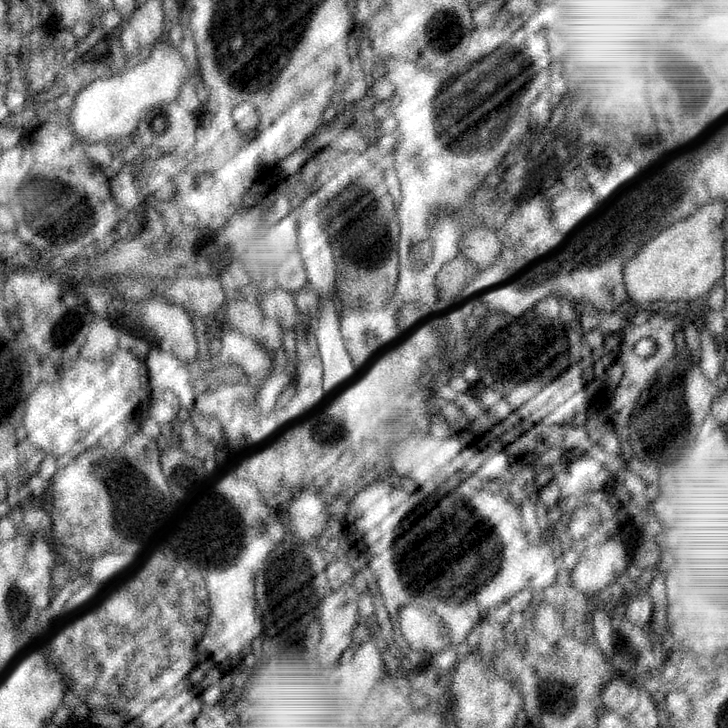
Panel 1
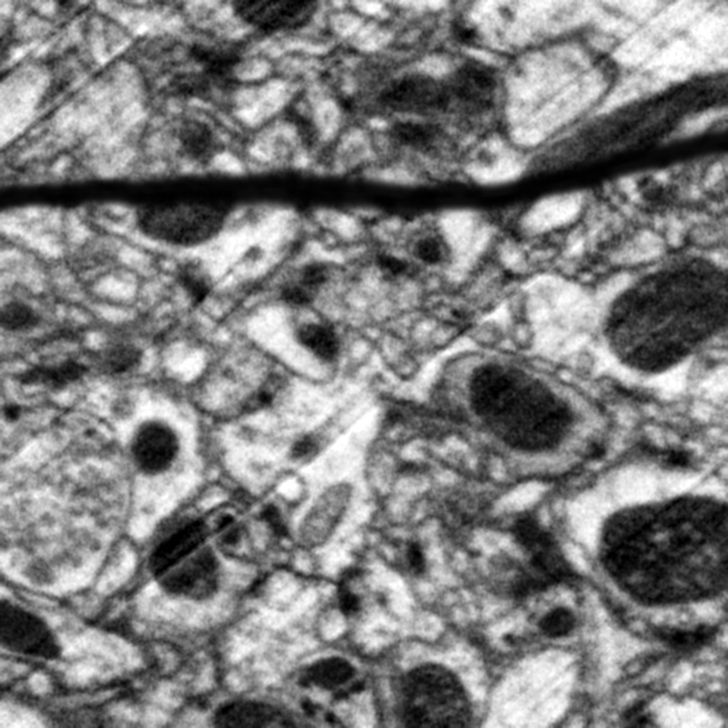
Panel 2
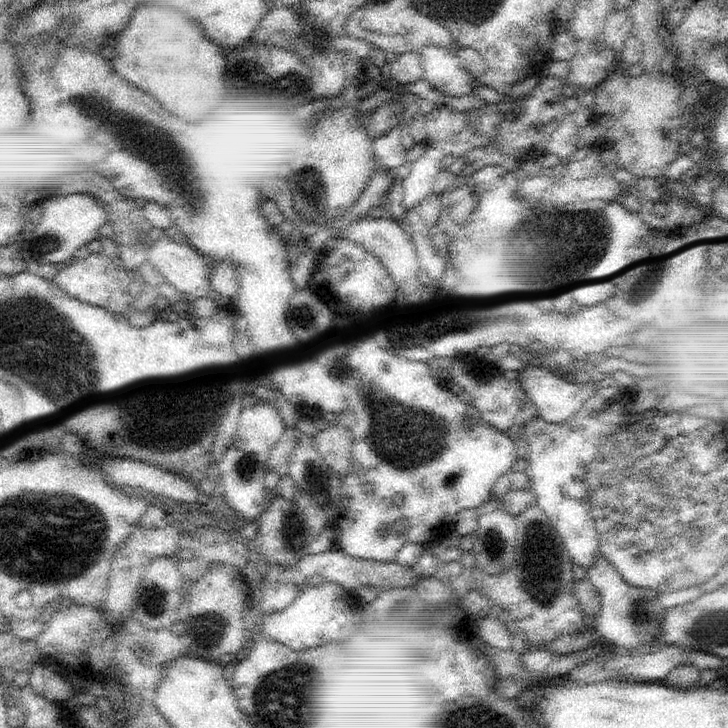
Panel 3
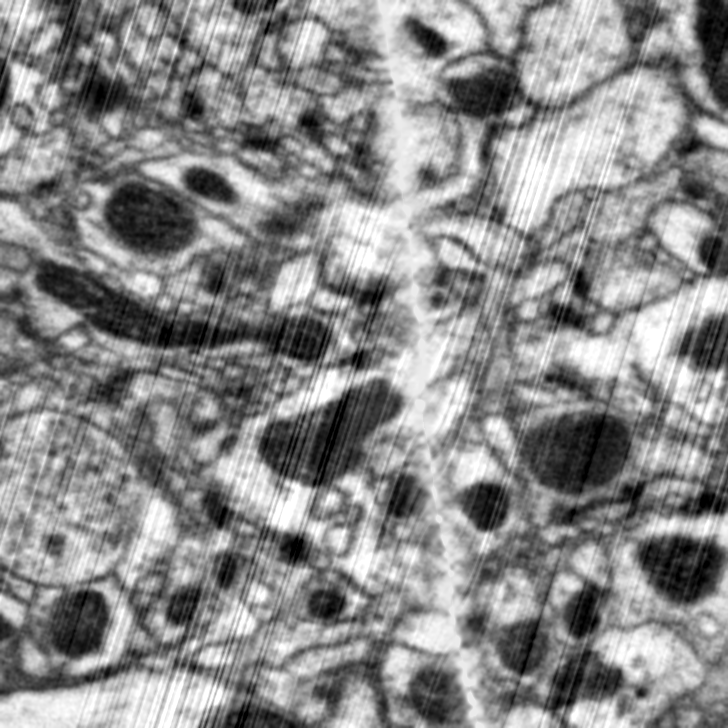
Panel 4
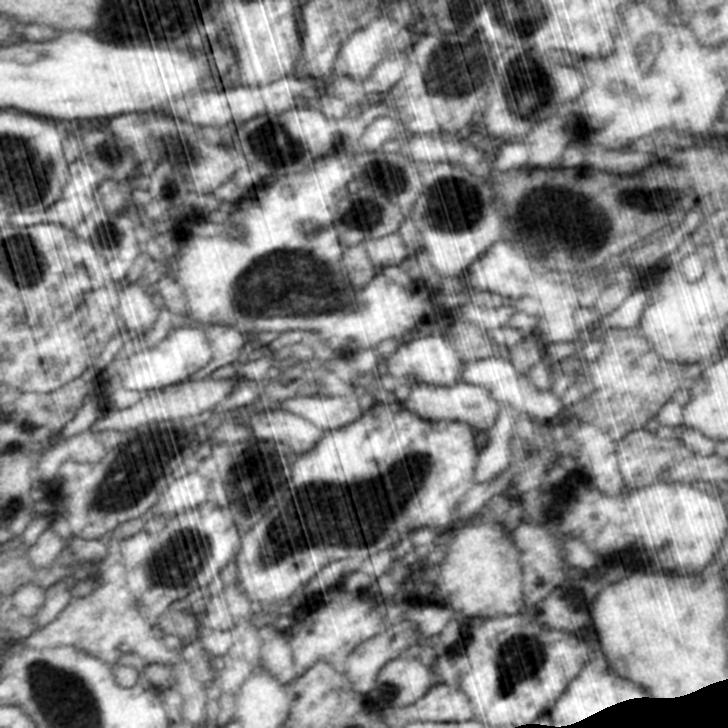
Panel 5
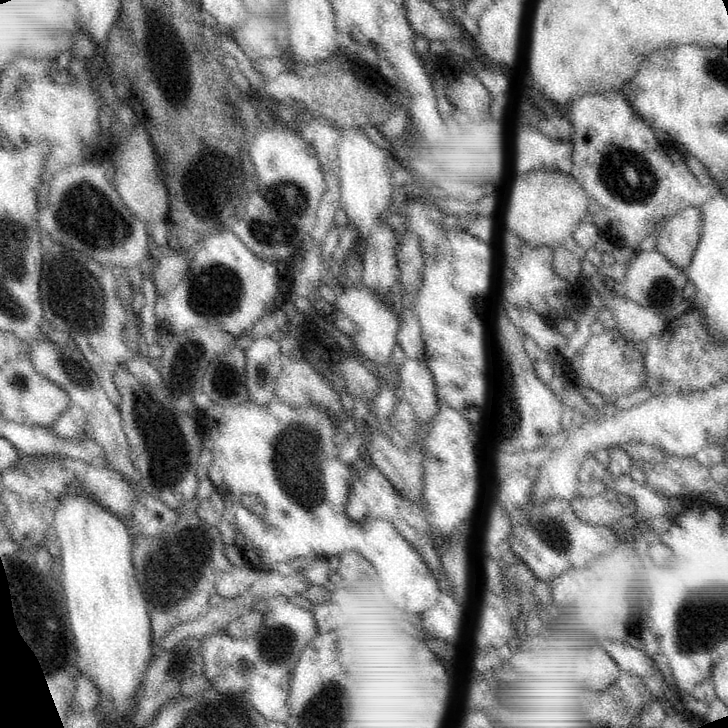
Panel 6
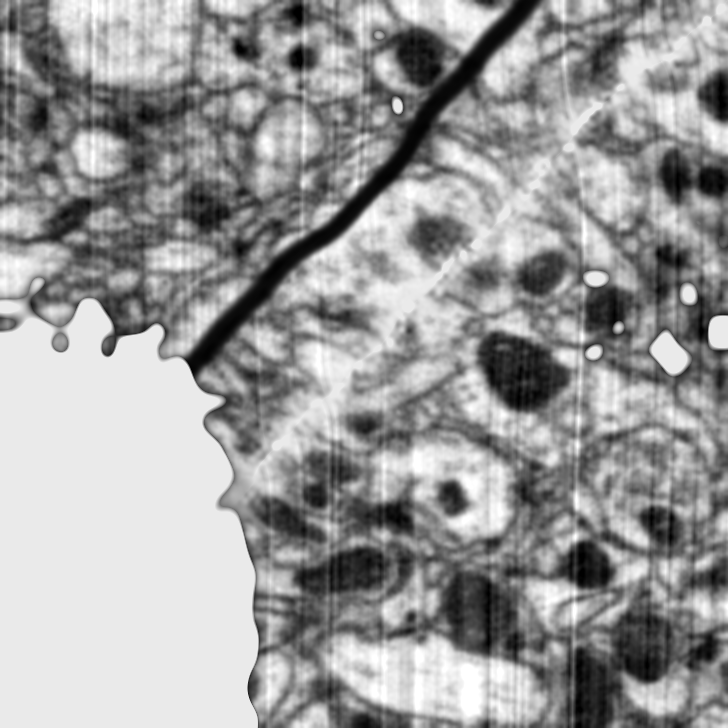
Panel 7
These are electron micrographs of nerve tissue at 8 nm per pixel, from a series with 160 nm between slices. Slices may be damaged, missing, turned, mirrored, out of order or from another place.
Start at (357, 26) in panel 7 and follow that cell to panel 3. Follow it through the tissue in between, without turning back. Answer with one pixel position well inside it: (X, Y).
(395, 26)

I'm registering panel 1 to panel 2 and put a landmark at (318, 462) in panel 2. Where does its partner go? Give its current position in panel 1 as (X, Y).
(260, 392)

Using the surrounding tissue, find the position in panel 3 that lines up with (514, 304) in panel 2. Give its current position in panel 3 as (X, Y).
(219, 353)

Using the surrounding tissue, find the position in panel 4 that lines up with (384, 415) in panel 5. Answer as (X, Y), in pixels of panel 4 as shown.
(368, 300)

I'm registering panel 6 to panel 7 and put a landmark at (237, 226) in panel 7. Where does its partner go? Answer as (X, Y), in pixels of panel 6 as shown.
(491, 178)

